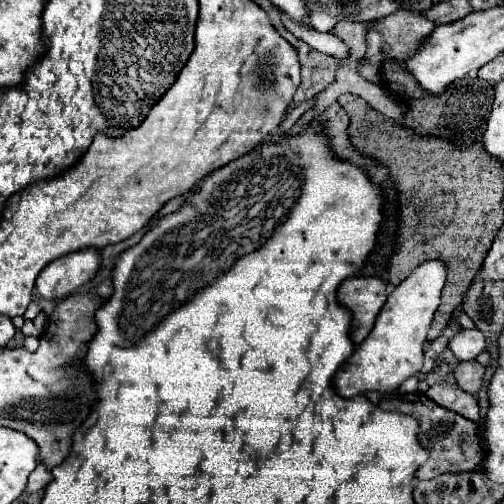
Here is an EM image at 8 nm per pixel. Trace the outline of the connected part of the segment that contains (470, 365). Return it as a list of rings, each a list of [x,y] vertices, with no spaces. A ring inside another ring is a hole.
[[[468,360],[468,362],[460,362],[456,368],[454,368],[454,378],[456,378],[456,384],[468,392],[468,394],[476,394],[482,386],[482,376],[484,376],[484,366],[474,362],[474,360]]]

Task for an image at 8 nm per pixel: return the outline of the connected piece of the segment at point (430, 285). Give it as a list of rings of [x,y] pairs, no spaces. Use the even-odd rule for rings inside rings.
[[[438,260],[418,266],[402,284],[398,284],[388,296],[386,304],[376,316],[374,328],[354,354],[336,370],[332,384],[338,396],[354,398],[366,392],[394,392],[406,378],[414,376],[422,368],[422,346],[426,332],[440,304],[440,292],[446,282],[446,266]]]

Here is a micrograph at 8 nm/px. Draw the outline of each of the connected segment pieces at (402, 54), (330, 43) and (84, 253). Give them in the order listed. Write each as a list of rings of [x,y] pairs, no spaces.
[[[396,10],[370,24],[366,32],[364,60],[372,66],[382,66],[386,60],[406,60],[410,50],[418,46],[434,30],[434,24],[424,14]]]
[[[282,12],[282,24],[286,26],[286,30],[290,30],[298,40],[306,42],[310,48],[318,50],[318,52],[324,52],[324,54],[330,54],[334,58],[340,58],[340,60],[346,60],[348,58],[348,48],[342,40],[338,40],[336,36],[330,36],[328,32],[322,34],[322,32],[316,32],[314,28],[310,28],[308,24],[302,24],[302,22],[296,22],[292,20],[288,14]]]
[[[84,248],[50,262],[36,278],[36,290],[44,300],[64,298],[90,282],[100,268],[100,252]]]

